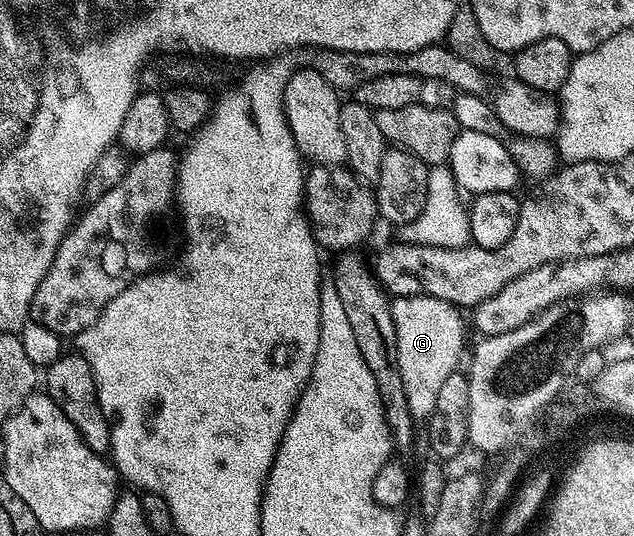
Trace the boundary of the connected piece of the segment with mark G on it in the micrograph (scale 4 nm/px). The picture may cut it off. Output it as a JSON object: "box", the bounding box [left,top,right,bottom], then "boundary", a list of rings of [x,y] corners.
{"box":[391,295,464,422],"boundary":[[[430,295],[395,297],[391,301],[393,327],[396,330],[395,362],[405,392],[411,419],[422,422],[436,406],[437,393],[448,376],[455,373],[464,342],[461,311],[448,301]]]}

